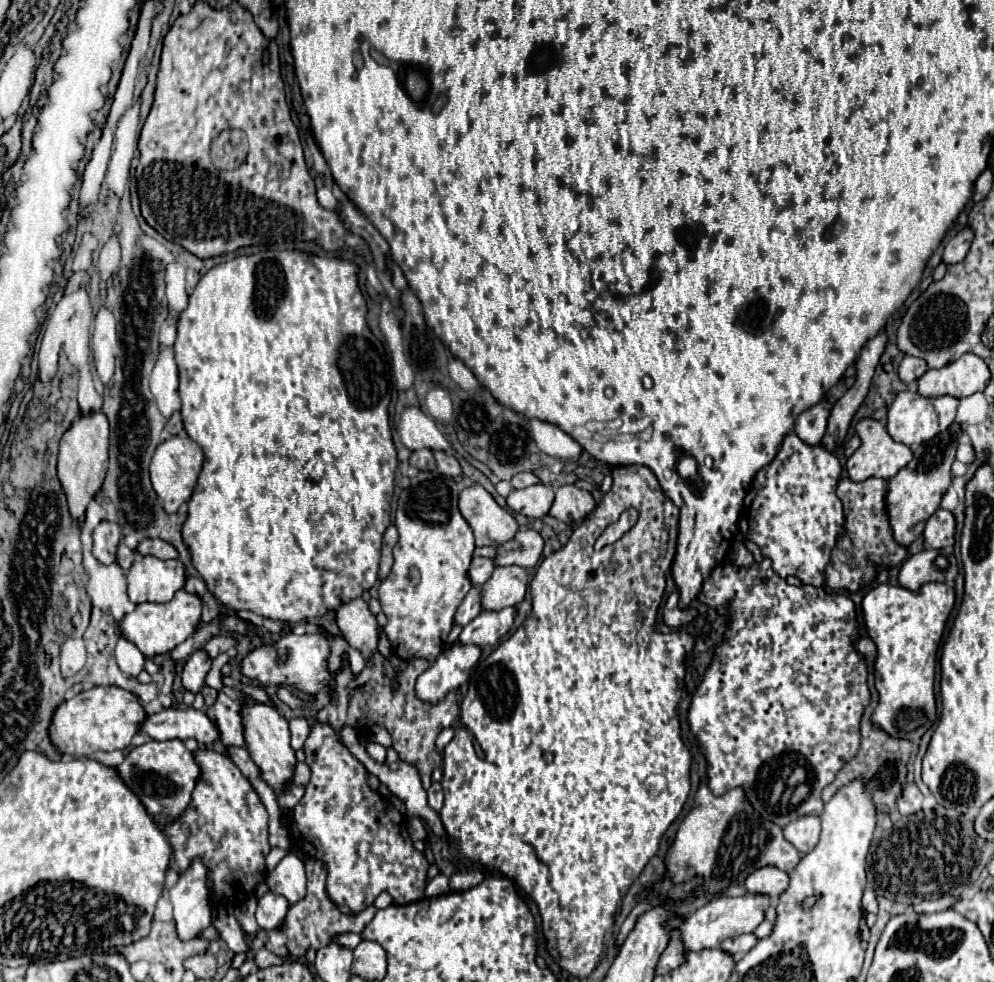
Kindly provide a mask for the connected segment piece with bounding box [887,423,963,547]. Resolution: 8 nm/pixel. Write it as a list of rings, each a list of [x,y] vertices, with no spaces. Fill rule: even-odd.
[[[957,423],[955,431],[951,427],[949,431],[935,435],[931,441],[911,447],[913,459],[893,479],[889,479],[887,511],[893,527],[893,537],[897,539],[897,543],[909,547],[915,539],[919,539],[923,535],[927,519],[939,509],[941,497],[951,485],[951,463],[955,461],[955,451],[961,433],[963,429]]]

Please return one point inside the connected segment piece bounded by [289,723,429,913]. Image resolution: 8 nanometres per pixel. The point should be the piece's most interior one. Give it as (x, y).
(360, 835)

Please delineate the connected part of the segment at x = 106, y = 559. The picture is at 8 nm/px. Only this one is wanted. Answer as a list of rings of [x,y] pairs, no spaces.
[[[101,521],[93,529],[93,555],[99,563],[109,565],[115,563],[115,551],[121,539],[121,529],[117,523]]]

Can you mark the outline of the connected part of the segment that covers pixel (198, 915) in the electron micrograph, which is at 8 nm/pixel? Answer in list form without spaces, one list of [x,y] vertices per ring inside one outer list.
[[[197,859],[171,887],[173,921],[181,941],[195,939],[211,925],[211,895],[207,889],[205,865]]]

